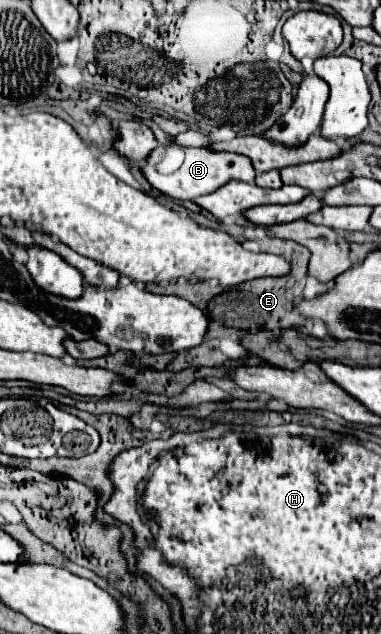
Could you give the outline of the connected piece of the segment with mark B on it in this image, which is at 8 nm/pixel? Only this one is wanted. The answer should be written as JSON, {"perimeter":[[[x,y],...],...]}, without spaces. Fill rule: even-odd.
{"perimeter":[[[157,146],[155,152],[151,152],[149,162],[143,166],[143,174],[163,194],[177,198],[177,200],[195,200],[197,196],[209,194],[217,190],[219,186],[227,184],[229,180],[241,180],[241,182],[253,182],[257,172],[247,156],[241,154],[231,154],[231,152],[211,152],[207,148],[181,148],[181,146]],[[171,150],[181,152],[179,154],[169,154]]]}

